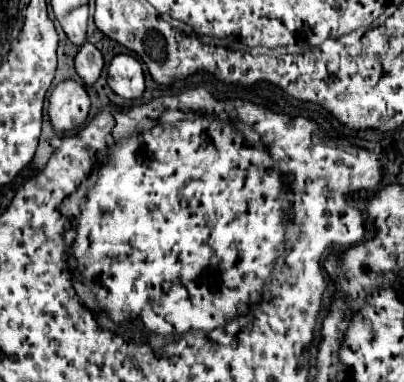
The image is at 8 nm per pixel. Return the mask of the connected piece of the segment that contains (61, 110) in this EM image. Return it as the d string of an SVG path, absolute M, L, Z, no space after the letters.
M74 79L60 81L50 97L50 121L56 133L68 133L78 131L90 111L90 99L82 83Z

